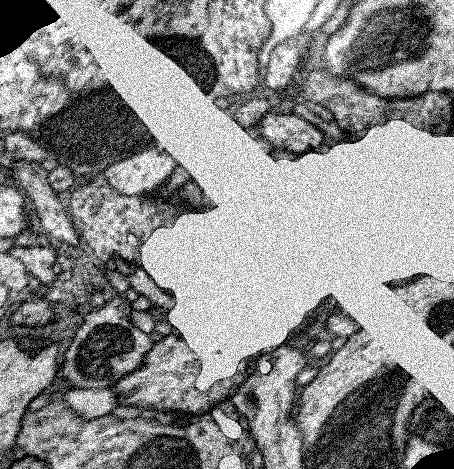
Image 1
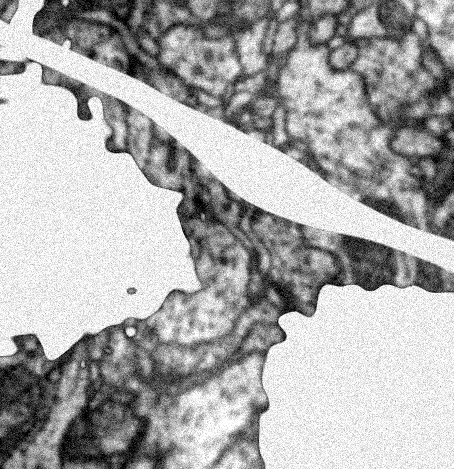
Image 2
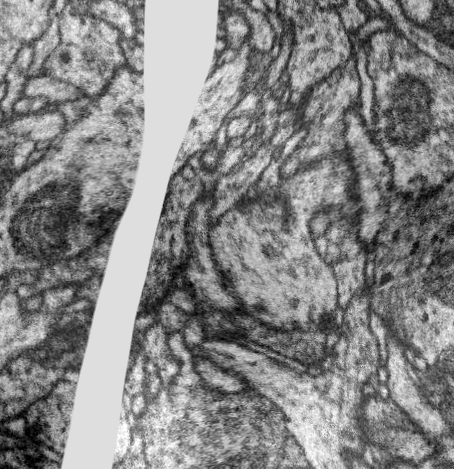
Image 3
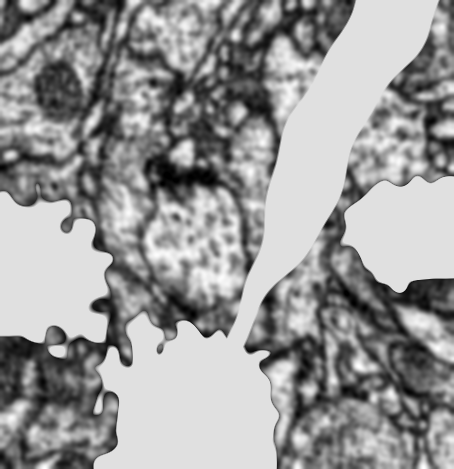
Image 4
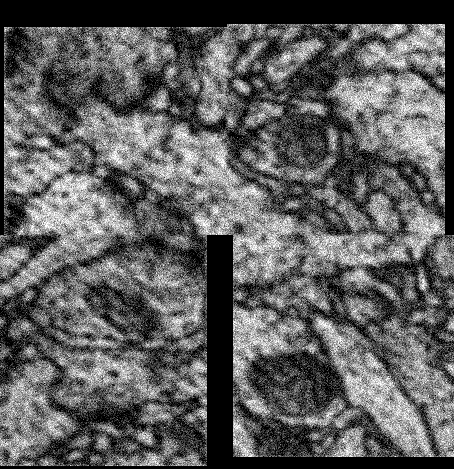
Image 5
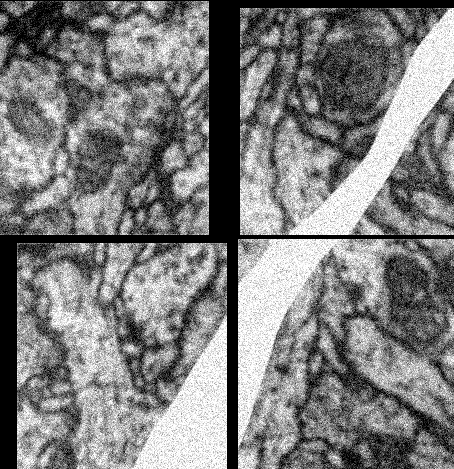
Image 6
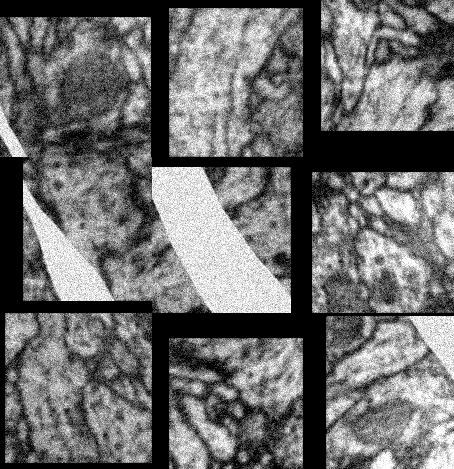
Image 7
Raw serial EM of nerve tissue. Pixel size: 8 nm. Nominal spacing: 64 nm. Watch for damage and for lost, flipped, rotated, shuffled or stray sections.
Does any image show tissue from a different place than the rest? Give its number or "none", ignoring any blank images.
1

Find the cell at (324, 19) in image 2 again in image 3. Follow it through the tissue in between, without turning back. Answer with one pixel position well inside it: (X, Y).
(236, 32)

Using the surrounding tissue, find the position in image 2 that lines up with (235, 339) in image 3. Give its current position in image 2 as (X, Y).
(243, 352)

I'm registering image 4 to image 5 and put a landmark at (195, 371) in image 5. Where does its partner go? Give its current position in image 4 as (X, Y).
(115, 150)

